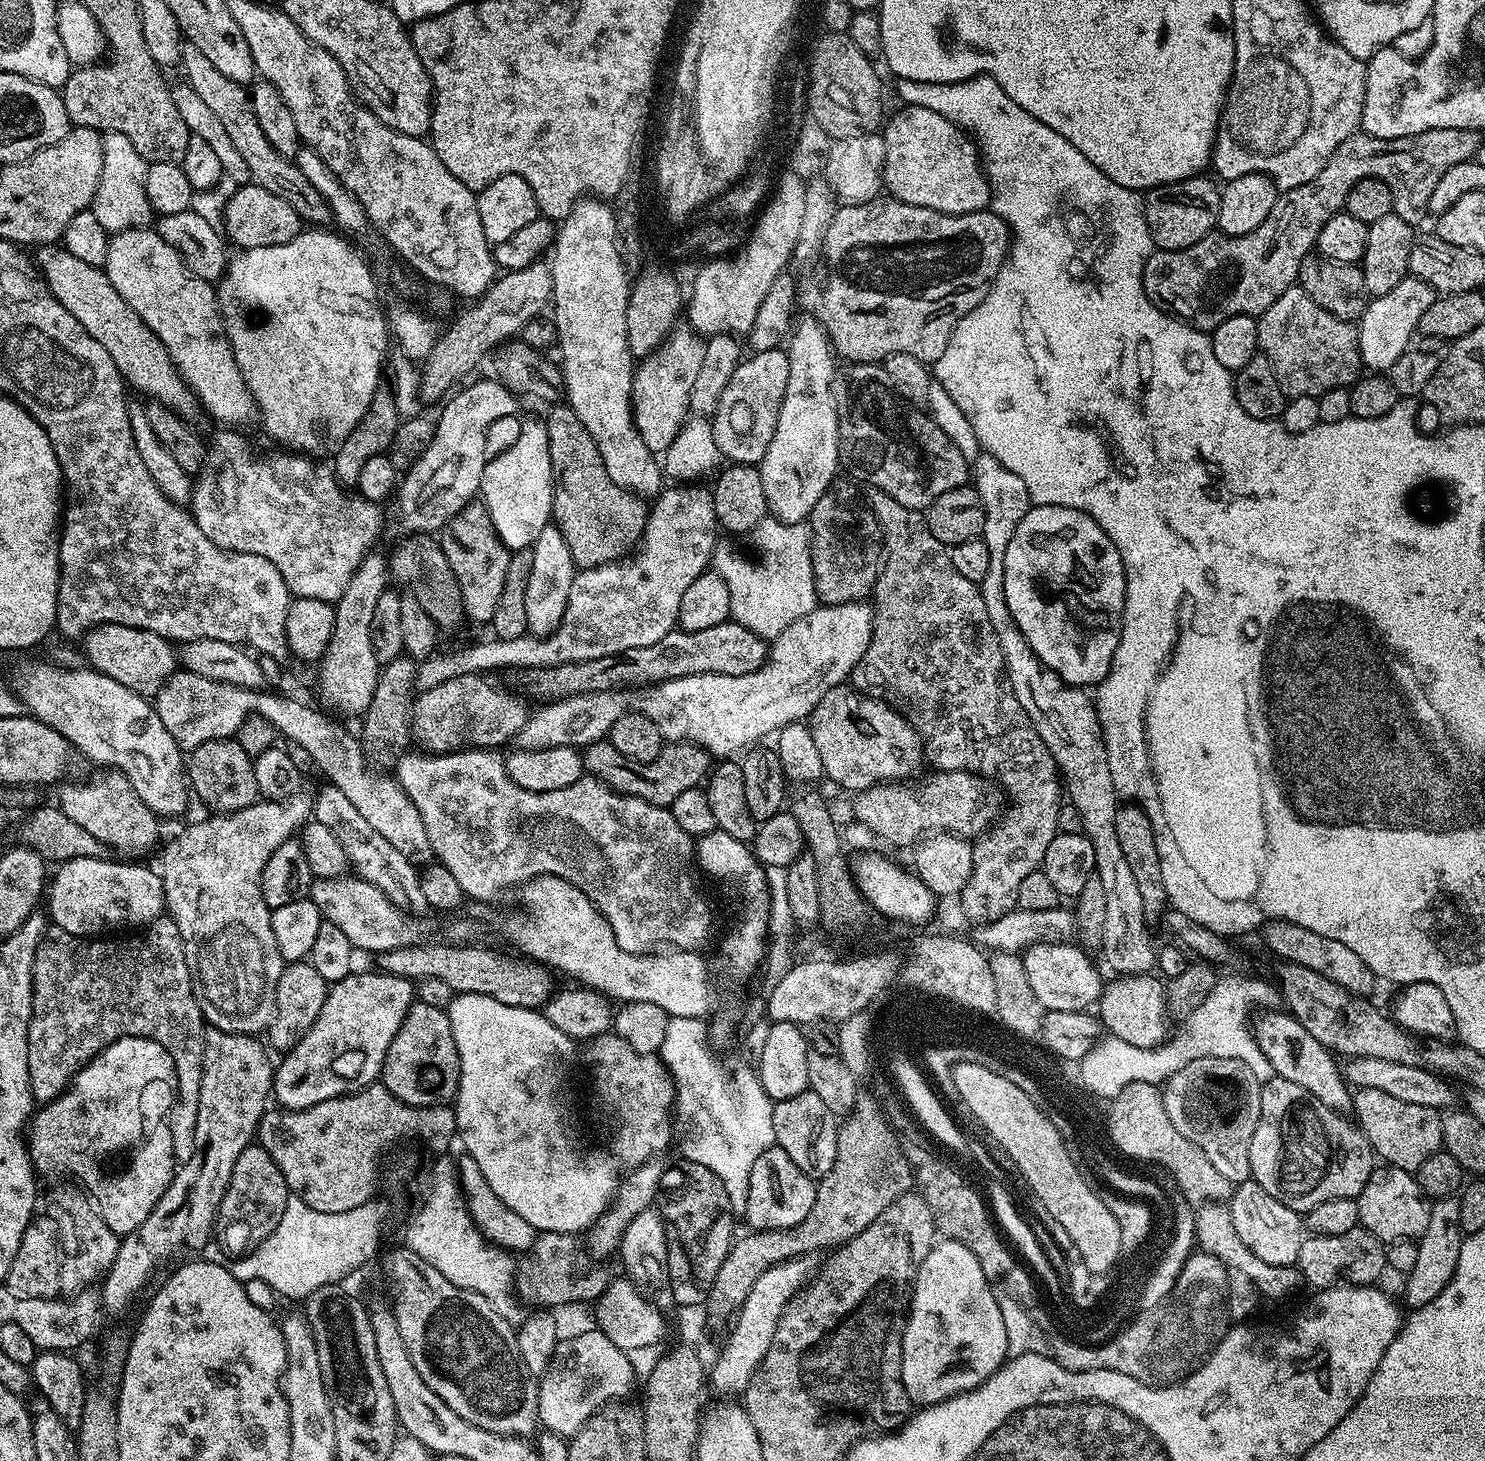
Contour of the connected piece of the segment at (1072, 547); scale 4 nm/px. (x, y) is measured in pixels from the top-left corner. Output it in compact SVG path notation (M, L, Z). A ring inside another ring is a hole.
M1038 504L1029 507L1028 513L1018 522L1014 530L1014 538L1010 538L1010 546L1006 548L1006 562L1004 563L1004 589L1006 590L1006 606L1021 635L1033 655L1037 657L1048 671L1060 677L1064 683L1071 686L1095 686L1106 678L1106 674L1112 665L1114 650L1118 650L1118 642L1124 625L1124 591L1128 589L1128 582L1124 579L1124 563L1120 557L1120 551L1116 544L1108 537L1108 533L1094 522L1092 516L1080 512L1077 508L1066 506L1050 506L1049 504Z

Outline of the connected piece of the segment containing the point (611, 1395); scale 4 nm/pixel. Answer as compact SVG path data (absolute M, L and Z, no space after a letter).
M599 1330L593 1332L580 1332L569 1340L561 1339L556 1345L550 1366L539 1379L536 1393L536 1416L544 1423L547 1431L565 1438L575 1436L577 1430L585 1424L590 1417L601 1411L603 1404L608 1404L612 1399L620 1400L632 1392L632 1383L636 1380L636 1372L632 1369L629 1353L624 1352L606 1334Z

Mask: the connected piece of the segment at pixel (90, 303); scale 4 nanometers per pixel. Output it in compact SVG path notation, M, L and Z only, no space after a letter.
M44 246L37 252L40 252L36 256L40 263L39 275L50 295L66 306L66 310L74 314L78 322L82 322L82 328L86 334L90 334L90 338L94 338L94 342L102 342L106 354L114 358L114 366L120 371L125 385L133 384L138 391L149 392L147 395L151 399L181 414L189 414L198 408L195 392L177 372L176 364L166 346L162 346L158 334L154 334L154 330L150 330L150 326L146 326L146 322L142 322L140 315L128 305L126 298L114 290L103 268L90 266L90 262L81 262L62 246Z

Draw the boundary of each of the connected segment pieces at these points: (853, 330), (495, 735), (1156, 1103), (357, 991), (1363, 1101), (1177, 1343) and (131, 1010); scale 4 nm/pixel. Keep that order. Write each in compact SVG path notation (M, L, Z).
M877 198L862 205L846 205L837 207L834 218L824 235L824 243L820 245L818 261L820 269L816 277L809 282L805 288L801 287L798 292L799 303L806 308L807 313L815 316L823 325L828 337L831 340L835 351L848 359L848 362L855 362L860 366L871 365L871 360L883 361L885 356L901 352L918 358L922 363L932 366L938 358L942 358L942 350L946 350L946 342L950 342L950 334L954 334L954 326L978 306L986 298L986 294L992 288L996 275L1003 268L1005 260L1008 259L1010 251L1010 229L1001 216L995 211L985 210L982 212L967 212L966 214L946 214L938 210L930 210L926 206L914 206L895 198Z
M468 673L464 677L451 678L434 686L433 689L421 691L413 699L411 723L415 731L429 744L429 749L437 753L459 749L461 746L496 750L507 740L515 741L530 715L518 697L504 688L488 681L484 674Z
M1134 1082L1126 1085L1112 1100L1107 1110L1106 1136L1124 1156L1132 1160L1149 1160L1152 1164L1161 1164L1176 1179L1180 1187L1179 1195L1192 1206L1211 1206L1224 1202L1232 1195L1233 1185L1214 1165L1194 1142L1182 1138L1170 1122L1164 1105L1164 1093L1161 1085L1150 1082Z
M379 970L371 971L353 971L351 976L331 985L314 1026L290 1051L283 1053L281 1060L284 1061L275 1065L272 1091L275 1103L277 1100L281 1109L299 1110L314 1106L318 1102L326 1102L330 1098L349 1096L359 1088L373 1083L374 1078L383 1073L390 1042L394 1042L394 1034L398 1034L414 1002L414 984L401 976L390 976Z
M1358 1088L1352 1092L1351 1111L1356 1112L1355 1123L1368 1139L1373 1153L1379 1159L1381 1156L1385 1165L1415 1174L1418 1166L1422 1166L1430 1154L1441 1151L1444 1139L1441 1113L1437 1109L1414 1106L1414 1102L1402 1102L1382 1090Z
M1199 1250L1193 1251L1185 1265L1182 1266L1181 1273L1178 1274L1175 1284L1175 1291L1171 1294L1171 1304L1156 1312L1149 1312L1149 1315L1136 1320L1116 1344L1108 1344L1108 1348L1100 1348L1100 1352L1088 1352L1084 1348L1076 1348L1072 1344L1064 1344L1064 1340L1048 1340L1048 1352L1052 1359L1058 1362L1066 1370L1075 1372L1085 1372L1086 1370L1114 1370L1118 1374L1126 1374L1130 1378L1140 1380L1144 1384L1155 1384L1163 1386L1165 1384L1175 1384L1178 1380L1183 1380L1189 1372L1196 1371L1205 1360L1208 1353L1220 1343L1222 1337L1227 1334L1230 1327L1230 1317L1228 1315L1228 1275L1209 1252Z
M170 918L153 920L139 934L129 936L132 936L129 940L120 941L116 941L116 938L85 938L55 926L45 927L44 939L36 947L32 967L32 1017L28 1027L29 1086L36 1102L54 1100L65 1091L82 1067L80 1040L84 1040L85 1057L91 1058L105 1044L113 1044L123 1036L148 1036L168 1051L174 1062L179 1095L188 1096L188 1100L181 1099L173 1104L168 1113L174 1156L177 1161L183 1162L192 1157L196 1121L196 1102L192 1098L200 1089L202 1072L201 1053L184 1052L184 1047L188 1040L196 1035L197 1039L205 1031L206 1016L192 987L192 976L184 961L184 943L176 923Z

